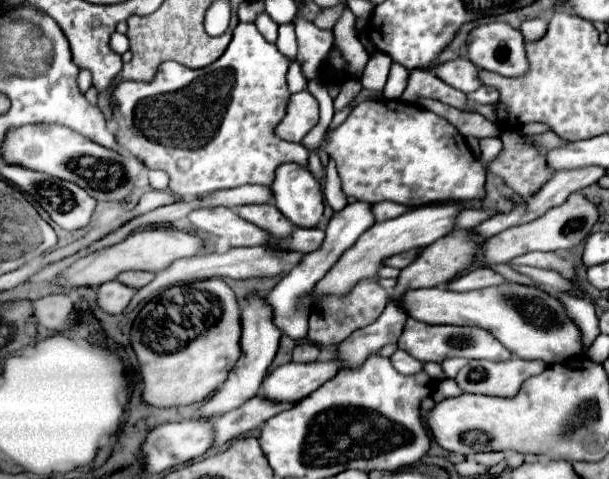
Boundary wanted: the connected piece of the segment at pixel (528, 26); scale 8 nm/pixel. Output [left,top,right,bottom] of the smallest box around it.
[520,18,548,42]

